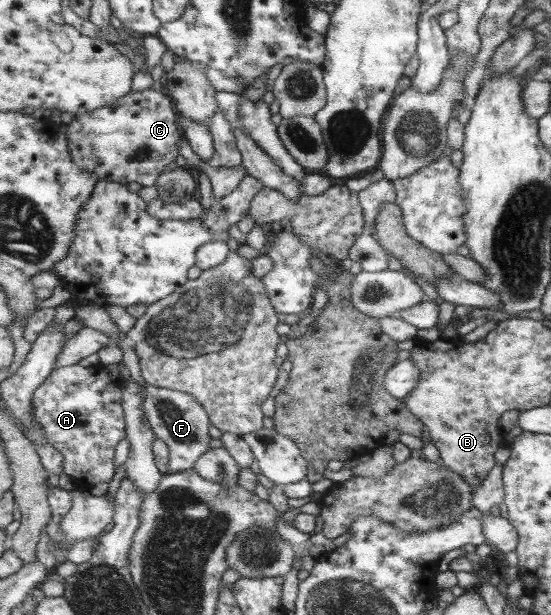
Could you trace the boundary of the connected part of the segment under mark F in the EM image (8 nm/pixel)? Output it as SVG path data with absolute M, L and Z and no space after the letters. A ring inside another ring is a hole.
M149 384L144 385L144 387L146 391L145 400L143 403L145 417L147 418L147 421L149 422L149 425L151 426L151 428L154 430L154 433L157 435L157 438L164 441L168 445L168 448L170 449L170 452L171 452L171 455L170 455L171 460L169 463L169 473L164 473L164 476L166 474L173 474L173 473L178 473L179 471L186 471L186 470L192 469L196 465L196 462L200 458L202 458L208 451L210 451L210 449L212 449L212 445L210 445L210 443L212 443L212 435L210 435L211 419L210 419L209 413L207 412L207 409L204 407L204 405L202 405L202 403L200 403L200 401L198 401L198 399L196 399L196 397L194 397L194 395L190 395L190 393L186 393L185 391L173 390L172 388L168 389L164 387L162 388L154 387L154 385L149 385Z

